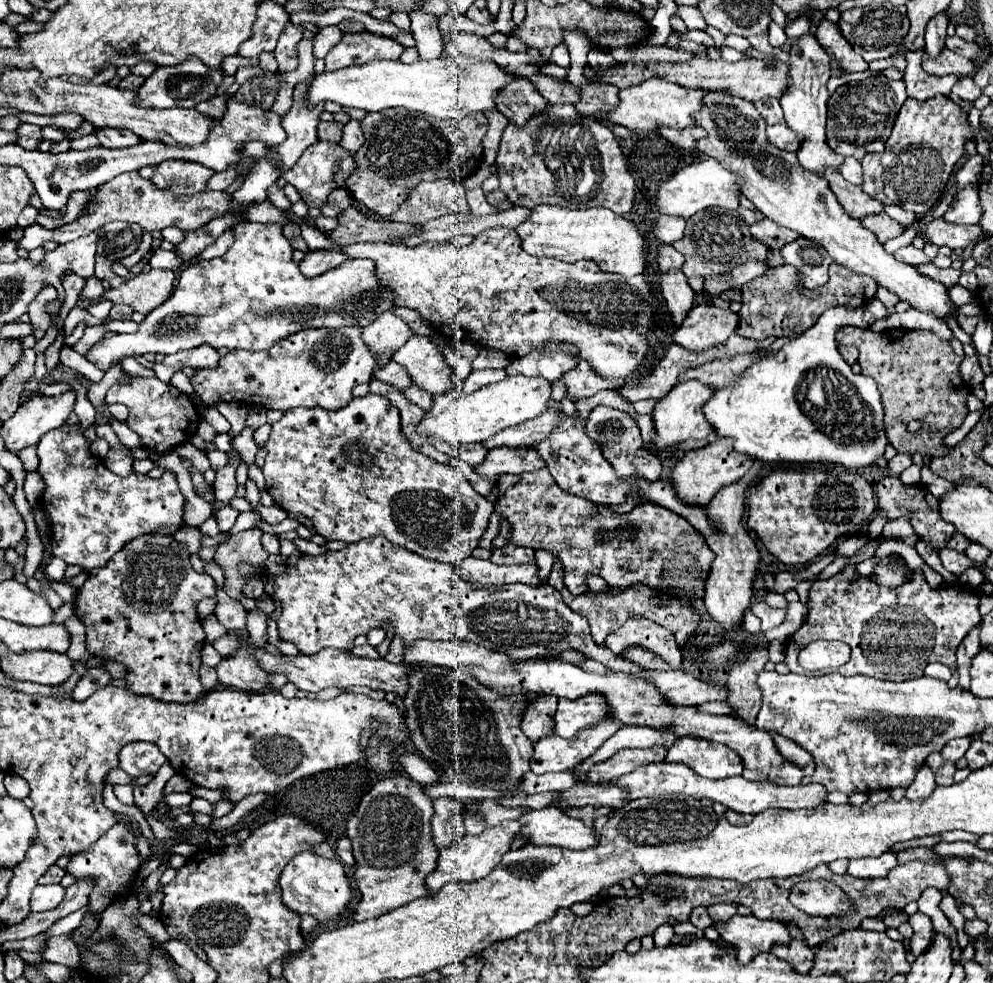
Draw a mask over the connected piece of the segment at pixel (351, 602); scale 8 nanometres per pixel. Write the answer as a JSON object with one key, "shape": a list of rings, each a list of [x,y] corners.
{"shape":[[[368,537],[346,545],[340,551],[326,555],[302,555],[296,567],[288,567],[276,577],[276,597],[282,601],[282,617],[278,619],[278,633],[284,641],[292,641],[304,655],[314,655],[320,649],[334,647],[340,651],[350,651],[352,641],[358,635],[366,635],[372,627],[380,627],[380,621],[390,621],[394,631],[410,645],[416,639],[450,639],[450,641],[472,641],[494,651],[508,653],[516,659],[530,657],[550,657],[554,653],[576,649],[586,657],[604,663],[610,671],[638,673],[640,667],[618,659],[612,651],[596,645],[590,635],[590,625],[584,617],[576,615],[564,601],[562,595],[548,583],[540,587],[528,585],[508,585],[508,587],[484,587],[472,589],[450,563],[424,559],[400,545],[390,543],[384,537]]]}

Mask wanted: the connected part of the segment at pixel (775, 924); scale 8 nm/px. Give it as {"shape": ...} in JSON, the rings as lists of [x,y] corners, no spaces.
{"shape":[[[734,915],[728,923],[716,925],[722,941],[736,947],[740,963],[748,963],[758,953],[768,953],[774,945],[792,941],[790,925],[774,919],[756,919],[754,915]]]}

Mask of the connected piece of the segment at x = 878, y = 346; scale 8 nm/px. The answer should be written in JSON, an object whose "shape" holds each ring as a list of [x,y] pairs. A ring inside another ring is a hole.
{"shape":[[[844,327],[838,335],[836,341],[842,345],[856,345],[860,351],[858,363],[862,367],[862,375],[868,375],[876,381],[878,391],[882,395],[882,403],[884,403],[884,425],[886,425],[886,433],[888,433],[888,441],[890,445],[898,451],[898,453],[920,453],[922,457],[944,457],[948,455],[952,449],[944,445],[944,437],[952,431],[958,429],[964,421],[964,417],[968,415],[968,407],[966,407],[966,399],[972,393],[972,389],[964,383],[962,375],[960,375],[960,357],[952,351],[948,341],[938,339],[932,331],[924,331],[924,329],[896,329],[896,331],[872,331],[872,329],[860,329],[860,327]],[[912,419],[922,419],[924,427],[918,433],[908,433],[906,425]]]}

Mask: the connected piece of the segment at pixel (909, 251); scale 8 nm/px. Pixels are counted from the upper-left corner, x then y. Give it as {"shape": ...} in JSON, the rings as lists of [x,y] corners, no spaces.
{"shape":[[[906,245],[906,247],[898,249],[898,251],[894,253],[894,257],[896,257],[898,261],[910,263],[910,265],[922,265],[922,263],[928,263],[928,261],[930,261],[930,259],[926,257],[926,253],[924,253],[922,249],[914,247],[914,245]]]}

